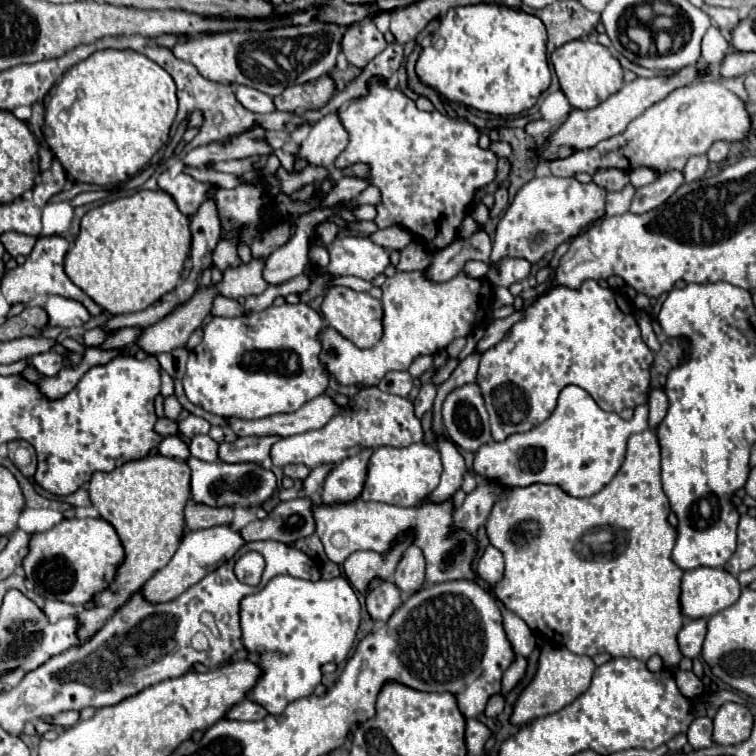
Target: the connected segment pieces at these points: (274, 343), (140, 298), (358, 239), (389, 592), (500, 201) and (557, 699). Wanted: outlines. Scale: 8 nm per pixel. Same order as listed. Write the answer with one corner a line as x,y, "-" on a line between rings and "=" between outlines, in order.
308,304
270,306
262,312
250,312
238,318
210,318
204,326
204,342
200,342
188,356
186,374
182,378
184,392
192,404
226,418
260,420
274,414
296,412
328,388
330,374
320,360
320,334
324,328
326,324
322,316
=
160,189
140,190
132,196
110,200
84,214
78,238
66,254
64,270
68,278
80,286
102,310
108,310
110,314
140,312
160,300
180,282
190,250
188,224
190,220
178,210
174,198
=
342,236
330,246
330,266
326,268
338,276
358,276
374,280
390,264
390,252
364,236
=
384,580
366,596
366,608
374,620
388,620
392,612
400,606
400,596
400,588
394,582
=
498,188
496,194
494,194
494,206
490,208
490,218
498,216
508,204
508,190
506,188
=
550,646
542,648
536,676
524,688
524,692
520,694
520,698
518,698
516,706
514,706
512,724
526,724
526,722
530,722
534,718
554,714
554,712
562,710
564,706
568,706
570,702
574,702
580,694
584,694
588,690
594,668
596,666
594,666
592,658
588,658
588,656
572,654
566,648
550,648

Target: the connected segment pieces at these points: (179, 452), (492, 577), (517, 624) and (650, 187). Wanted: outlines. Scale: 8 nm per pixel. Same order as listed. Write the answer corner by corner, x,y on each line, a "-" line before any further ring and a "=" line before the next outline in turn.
166,436
160,444
160,452
162,452
162,456
170,456
170,458
178,458
178,460
190,458
188,444
180,436
=
488,546
484,556
478,560
476,570
484,582
488,582
490,586
496,586
504,576
504,558
500,550
494,546
=
500,600
498,602
498,608
502,612
502,624
504,624
504,630
506,630
506,636
514,648
516,654
520,656
530,656
532,650
536,648
536,636
534,632
528,628
528,624
516,616
514,612
510,612
=
668,170
660,178
656,178
652,184
646,184
642,188
636,188
636,194
634,194
630,212
644,214
644,212
650,212
652,208
664,204
664,200
668,200
668,196
672,196
672,192
676,192
676,188
682,182
684,182
682,172

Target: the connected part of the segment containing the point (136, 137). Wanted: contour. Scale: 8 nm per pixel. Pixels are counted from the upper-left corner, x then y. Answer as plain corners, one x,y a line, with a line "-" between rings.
108,50
94,52
88,60
72,66
52,88
42,132
52,154
76,182
106,186
125,182
139,173
160,146
166,144
175,117
176,85
168,72
144,54
132,50

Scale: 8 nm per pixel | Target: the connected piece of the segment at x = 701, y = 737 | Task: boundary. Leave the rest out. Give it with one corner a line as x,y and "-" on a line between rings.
700,716
696,718
690,728
688,728
688,742
694,750
704,750
704,748
712,748
714,740
712,740
712,720
708,716

